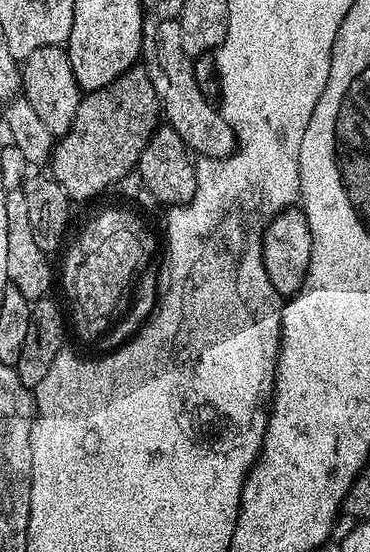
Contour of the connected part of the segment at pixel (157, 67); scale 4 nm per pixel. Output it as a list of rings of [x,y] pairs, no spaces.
[[[151,16],[144,21],[141,65],[153,84],[153,92],[157,92],[166,125],[172,126],[177,136],[181,136],[188,151],[204,158],[227,158],[234,154],[237,145],[235,129],[204,96],[195,74],[195,62],[185,52],[181,28],[176,19]]]

